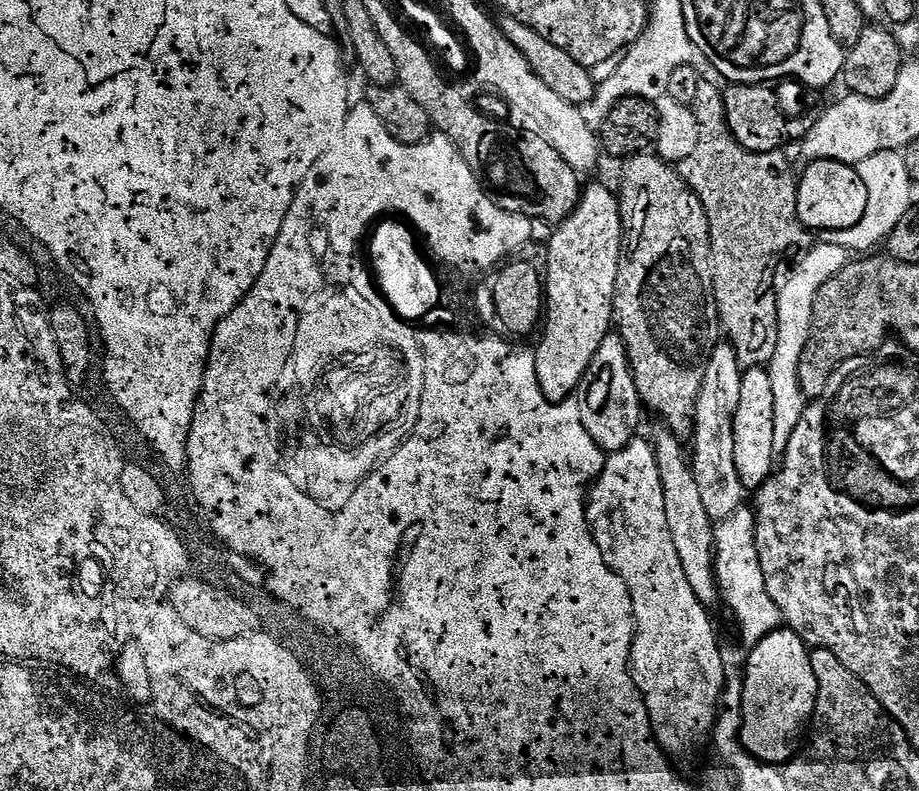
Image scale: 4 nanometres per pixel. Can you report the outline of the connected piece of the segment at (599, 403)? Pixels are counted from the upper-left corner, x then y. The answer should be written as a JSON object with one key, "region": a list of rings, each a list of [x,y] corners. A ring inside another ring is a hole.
{"region":[[[607,338],[596,352],[596,357],[590,367],[590,376],[593,376],[592,389],[588,394],[594,398],[590,406],[594,410],[600,410],[600,422],[588,414],[581,415],[580,421],[592,441],[597,446],[605,446],[607,453],[621,452],[625,438],[633,439],[637,435],[636,427],[640,424],[640,412],[642,404],[636,394],[636,383],[632,377],[632,370],[628,366],[628,356],[625,353],[623,343],[618,339]]]}

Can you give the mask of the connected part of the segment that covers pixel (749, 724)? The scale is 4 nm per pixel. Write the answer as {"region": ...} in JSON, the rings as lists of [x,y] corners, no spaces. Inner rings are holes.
{"region":[[[779,628],[749,651],[743,668],[744,680],[742,676],[742,691],[738,696],[742,717],[738,739],[745,752],[757,760],[783,766],[797,751],[798,741],[816,708],[816,679],[809,649],[792,629]]]}

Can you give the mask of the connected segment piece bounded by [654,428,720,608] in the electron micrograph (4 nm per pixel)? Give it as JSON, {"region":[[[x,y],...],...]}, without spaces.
{"region":[[[662,428],[659,429],[659,433],[656,436],[656,440],[654,439],[654,447],[656,449],[656,461],[658,462],[658,468],[659,468],[659,476],[660,481],[662,482],[663,486],[663,506],[666,510],[666,524],[667,524],[667,530],[670,532],[670,536],[672,538],[672,541],[674,543],[674,548],[678,550],[679,554],[679,564],[683,568],[683,576],[687,578],[687,585],[690,586],[690,590],[694,591],[694,596],[698,598],[701,605],[703,605],[705,608],[711,608],[712,605],[715,603],[719,603],[719,588],[717,586],[716,582],[716,572],[715,572],[715,529],[713,521],[711,520],[710,516],[707,514],[702,501],[700,497],[700,493],[698,491],[698,484],[696,484],[695,476],[692,473],[691,470],[691,463],[689,462],[685,447],[684,450],[681,446],[683,444],[681,442],[681,439],[676,436],[675,433],[670,432],[668,429]]]}

